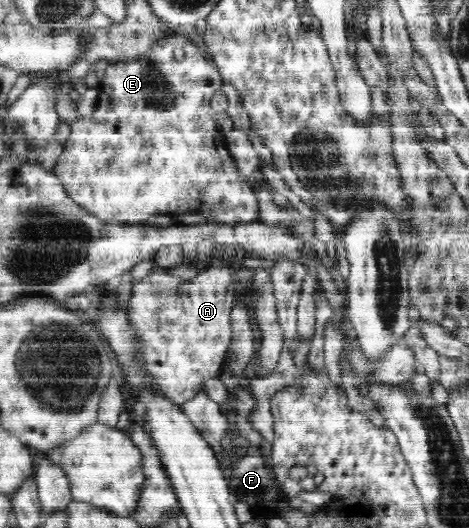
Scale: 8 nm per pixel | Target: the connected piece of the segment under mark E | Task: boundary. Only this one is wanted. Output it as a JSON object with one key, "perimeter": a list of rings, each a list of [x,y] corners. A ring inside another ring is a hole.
{"perimeter":[[[180,34],[160,38],[137,60],[109,63],[109,66],[105,69],[104,79],[98,87],[97,108],[93,116],[91,118],[80,117],[71,125],[69,138],[64,143],[64,152],[58,157],[58,163],[54,167],[54,174],[62,182],[61,185],[66,194],[102,222],[106,221],[108,224],[121,224],[122,226],[142,224],[142,221],[146,221],[146,219],[157,214],[175,216],[178,213],[201,215],[210,222],[221,221],[222,224],[230,226],[257,221],[259,218],[259,202],[252,189],[251,180],[242,178],[238,174],[236,162],[232,160],[232,156],[228,152],[227,141],[224,141],[224,136],[222,136],[224,133],[220,133],[217,128],[218,113],[211,106],[212,97],[216,95],[218,89],[222,89],[224,83],[219,69],[210,62],[206,53],[186,36]]]}

